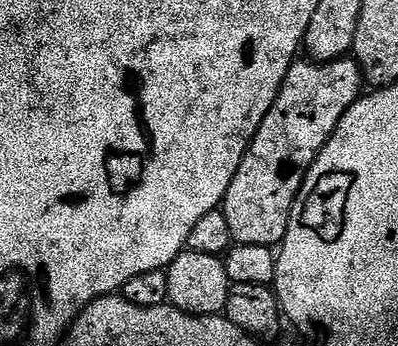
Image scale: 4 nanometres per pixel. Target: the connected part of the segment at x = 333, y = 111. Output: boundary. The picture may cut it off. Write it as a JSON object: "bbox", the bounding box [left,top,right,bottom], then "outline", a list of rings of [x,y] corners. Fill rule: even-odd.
{"bbox":[221,57,364,248],"outline":[[[353,57],[338,58],[335,62],[302,61],[295,60],[284,76],[280,92],[268,116],[264,116],[244,160],[240,160],[240,168],[236,168],[236,176],[221,204],[222,215],[228,220],[228,228],[237,244],[260,244],[274,248],[284,240],[294,201],[307,172],[318,159],[318,153],[326,147],[328,139],[336,132],[344,112],[352,108],[352,104],[363,93],[364,75]]]}

